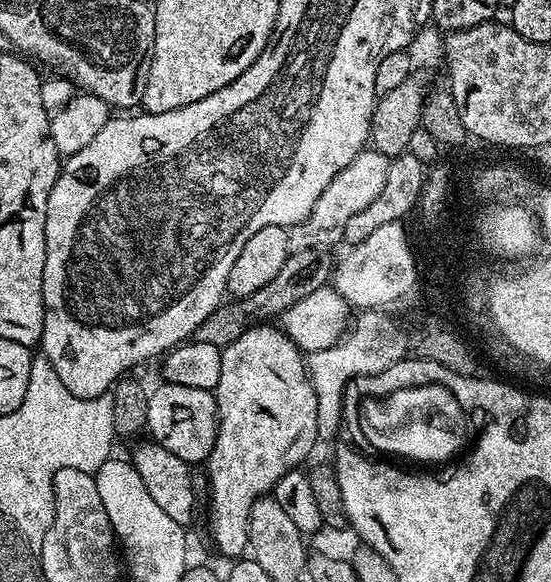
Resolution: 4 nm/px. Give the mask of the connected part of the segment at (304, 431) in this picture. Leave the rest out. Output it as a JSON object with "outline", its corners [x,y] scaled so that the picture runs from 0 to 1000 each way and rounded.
{"outline":[[[461,557],[441,576],[403,600],[401,653],[387,674],[397,710],[397,741],[372,796],[383,849],[383,924],[417,962],[450,950],[452,880],[474,854],[497,844],[503,825],[528,808],[544,806],[581,758],[575,735],[575,674],[557,639],[552,603],[499,557]]]}

